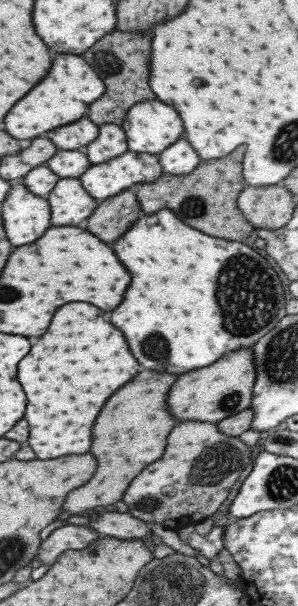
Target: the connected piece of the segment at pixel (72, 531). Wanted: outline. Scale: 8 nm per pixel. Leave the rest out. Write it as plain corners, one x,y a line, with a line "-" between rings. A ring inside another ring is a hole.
62,526
56,528
40,546
40,558
44,564
54,564
54,560
64,550
82,550
96,542
100,534
86,526

